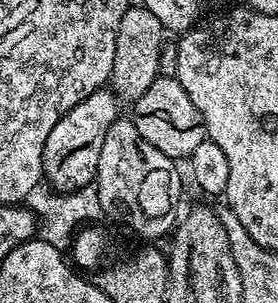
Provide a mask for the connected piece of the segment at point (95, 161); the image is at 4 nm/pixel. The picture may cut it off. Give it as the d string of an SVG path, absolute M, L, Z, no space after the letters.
M99 89L84 97L80 105L72 105L60 121L48 133L48 141L44 141L44 157L42 173L45 182L56 191L79 191L81 187L89 187L98 178L100 165L100 148L104 146L104 133L112 129L114 122L120 117L120 100L113 90Z

